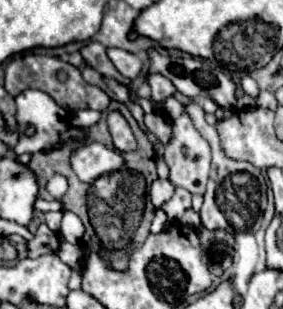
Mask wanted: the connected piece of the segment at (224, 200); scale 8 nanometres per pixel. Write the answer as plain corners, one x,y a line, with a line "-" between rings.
186,104
184,108
192,116
192,122
196,124
196,128
202,132
202,136
212,146
212,172
210,172
208,188
206,188
206,194
204,194
204,204
200,208
202,224
208,230
224,228
232,234
258,230
260,224
262,224
262,214
266,210
266,178
262,176
262,172
256,166
248,164
248,162
230,160
230,158
224,156
224,152
218,146
216,130
214,130
214,126
206,124
204,110
198,104

